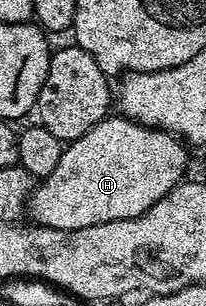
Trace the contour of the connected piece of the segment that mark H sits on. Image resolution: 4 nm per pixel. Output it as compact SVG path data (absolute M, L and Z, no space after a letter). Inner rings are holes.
M110 115L102 119L99 123L95 123L95 127L91 127L91 131L87 131L87 135L83 135L78 141L68 142L62 148L61 158L55 171L51 171L49 177L44 178L34 188L29 195L29 204L27 213L36 224L45 225L48 229L78 229L79 227L95 227L95 223L111 223L119 219L135 219L139 215L143 215L143 211L150 209L155 203L159 203L159 199L163 199L167 195L167 191L171 191L186 176L185 168L189 165L189 153L186 142L179 137L174 137L172 133L164 133L162 129L150 129L148 125L141 125L137 121L130 121L129 118L120 115Z

